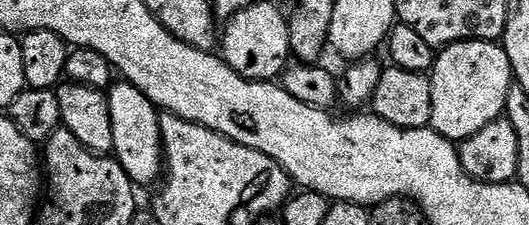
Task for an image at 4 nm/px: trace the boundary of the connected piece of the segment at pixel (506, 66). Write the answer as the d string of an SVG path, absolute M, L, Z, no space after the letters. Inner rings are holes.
M456 42L435 55L430 71L432 84L431 129L453 144L480 132L505 113L508 91L513 89L512 65L503 45L494 42Z

